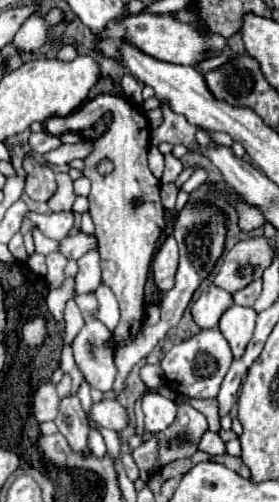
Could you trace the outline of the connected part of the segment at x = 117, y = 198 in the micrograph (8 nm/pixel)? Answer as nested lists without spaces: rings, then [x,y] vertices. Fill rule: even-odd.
[[[115,97],[113,123],[103,137],[95,143],[93,153],[85,159],[83,175],[91,181],[91,219],[95,223],[95,237],[99,239],[101,255],[101,281],[115,293],[121,309],[121,321],[113,333],[117,345],[127,345],[135,339],[141,329],[145,305],[143,287],[151,269],[151,261],[157,249],[157,241],[165,231],[163,205],[159,199],[159,181],[147,167],[149,151],[149,123],[145,115],[137,111],[123,97]],[[103,159],[113,161],[113,171],[109,175],[99,175],[97,165]]]

